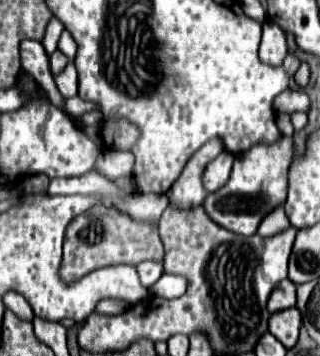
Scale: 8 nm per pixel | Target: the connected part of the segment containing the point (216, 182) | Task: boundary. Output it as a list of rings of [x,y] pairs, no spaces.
[[[221,155],[217,159],[213,159],[207,169],[205,169],[205,189],[209,193],[215,193],[219,191],[227,181],[229,181],[229,175],[231,175],[231,165],[233,165],[233,159],[231,155]]]

